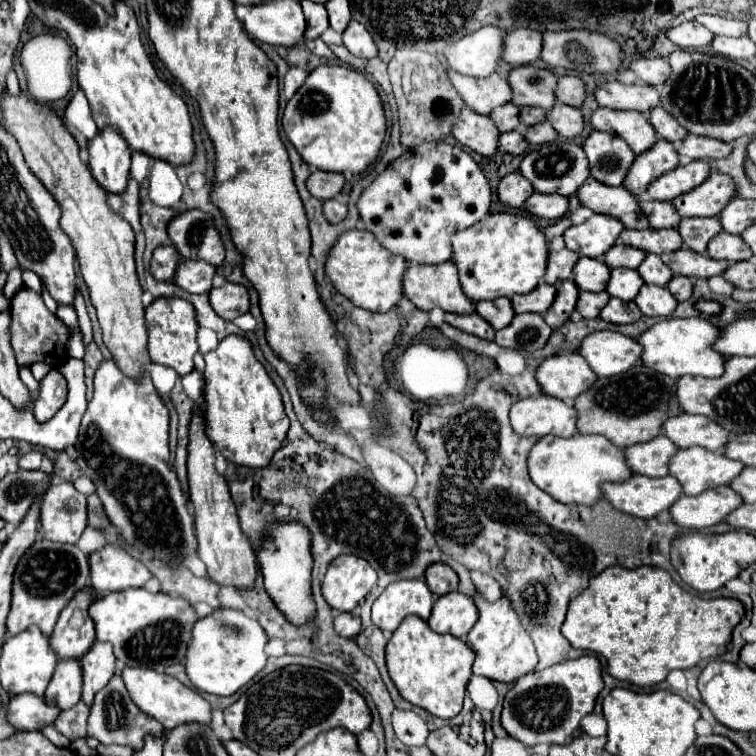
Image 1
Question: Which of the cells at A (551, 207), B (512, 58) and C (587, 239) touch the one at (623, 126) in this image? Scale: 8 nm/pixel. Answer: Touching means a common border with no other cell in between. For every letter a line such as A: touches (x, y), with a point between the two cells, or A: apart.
A: apart
B: apart
C: apart

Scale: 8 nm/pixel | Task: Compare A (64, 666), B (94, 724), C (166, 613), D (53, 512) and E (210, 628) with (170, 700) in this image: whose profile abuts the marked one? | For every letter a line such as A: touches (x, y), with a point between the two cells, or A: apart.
A: apart
B: touches (139, 707)
C: touches (144, 666)
D: apart
E: touches (196, 689)

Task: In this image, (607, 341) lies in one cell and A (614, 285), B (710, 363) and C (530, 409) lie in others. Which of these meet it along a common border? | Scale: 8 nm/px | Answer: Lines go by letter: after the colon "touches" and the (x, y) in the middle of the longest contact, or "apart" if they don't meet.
A: apart
B: touches (640, 349)
C: apart

